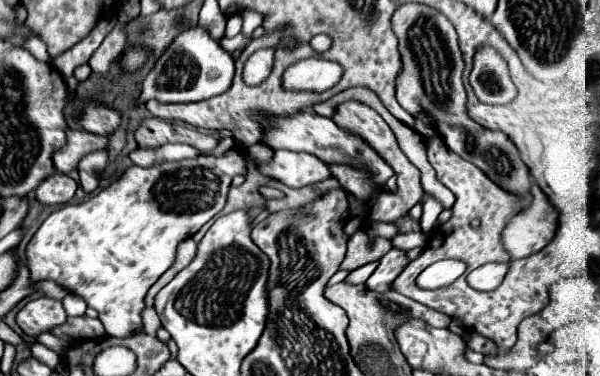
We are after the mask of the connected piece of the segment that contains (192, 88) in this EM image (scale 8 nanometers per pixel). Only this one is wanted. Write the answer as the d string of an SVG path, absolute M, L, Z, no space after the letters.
M194 26L186 28L160 56L160 60L144 80L140 100L146 102L150 98L156 98L160 102L200 102L218 96L220 92L226 92L232 84L232 78L234 78L232 56L226 50L222 50L220 44L212 40L204 28Z

